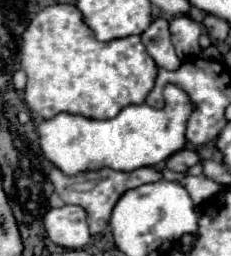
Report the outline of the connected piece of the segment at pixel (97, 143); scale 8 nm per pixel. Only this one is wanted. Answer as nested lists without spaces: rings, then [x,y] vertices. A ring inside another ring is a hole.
[[[165,86],[165,108],[157,110],[147,104],[127,106],[115,118],[93,120],[79,114],[61,112],[37,126],[39,146],[45,158],[67,176],[89,170],[113,168],[135,170],[157,166],[185,146],[185,118],[189,118],[189,98],[177,86]]]

